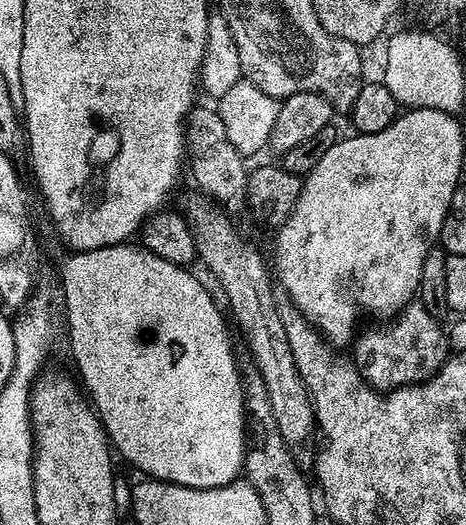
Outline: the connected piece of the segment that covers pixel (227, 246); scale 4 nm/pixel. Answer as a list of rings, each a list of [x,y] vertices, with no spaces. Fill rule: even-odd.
[[[198,199],[199,201],[191,201],[187,205],[187,211],[185,210],[186,216],[189,218],[190,224],[193,226],[195,241],[198,245],[198,260],[201,262],[204,261],[205,264],[211,268],[211,273],[213,276],[219,280],[219,285],[223,288],[223,293],[227,296],[227,301],[231,304],[231,313],[230,316],[233,318],[235,316],[235,321],[239,324],[239,329],[243,332],[243,337],[247,340],[247,345],[251,348],[251,353],[253,356],[253,363],[256,367],[261,371],[261,375],[265,379],[265,387],[267,388],[267,394],[269,395],[269,403],[273,403],[273,415],[277,419],[277,427],[281,431],[281,435],[283,436],[283,442],[287,446],[292,446],[294,444],[293,435],[297,435],[301,431],[301,399],[303,400],[303,380],[299,378],[299,372],[297,371],[297,367],[295,366],[295,360],[293,359],[293,351],[289,349],[289,339],[285,335],[285,323],[281,323],[281,315],[277,315],[277,307],[275,306],[275,293],[273,292],[273,288],[271,289],[271,277],[267,274],[267,265],[263,262],[263,257],[258,253],[257,250],[254,249],[253,246],[250,245],[249,242],[246,241],[245,238],[239,237],[239,233],[234,229],[233,226],[230,225],[229,222],[226,221],[225,218],[222,217],[221,214],[218,213],[216,206],[212,204],[210,200],[207,199]]]

